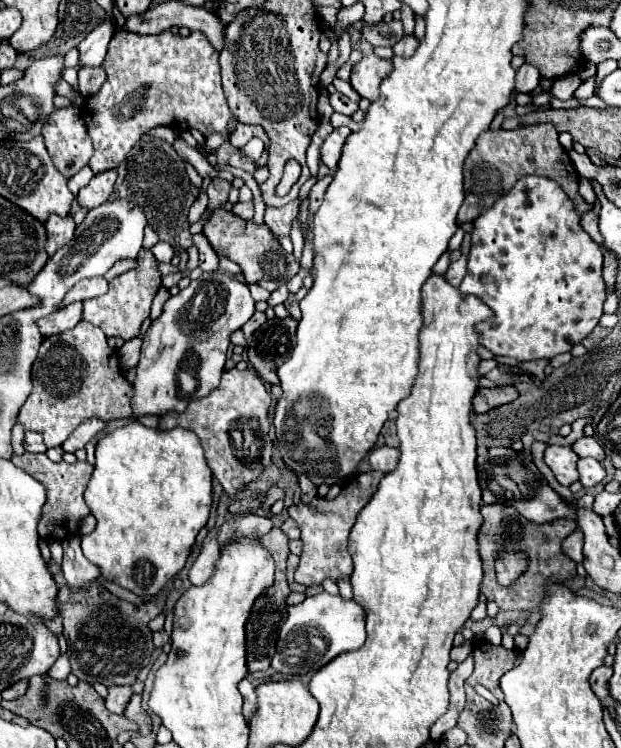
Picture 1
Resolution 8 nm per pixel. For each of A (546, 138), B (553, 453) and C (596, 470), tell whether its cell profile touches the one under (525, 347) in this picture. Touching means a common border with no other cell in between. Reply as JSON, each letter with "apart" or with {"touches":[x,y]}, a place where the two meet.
{"A":{"touches":[538,176]},"B":"apart","C":"apart"}

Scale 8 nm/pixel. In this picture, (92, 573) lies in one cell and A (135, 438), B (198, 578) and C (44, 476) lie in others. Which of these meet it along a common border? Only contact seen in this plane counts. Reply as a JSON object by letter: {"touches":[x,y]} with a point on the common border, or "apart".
{"A":{"touches":[87,558]},"B":"apart","C":{"touches":[69,537]}}

